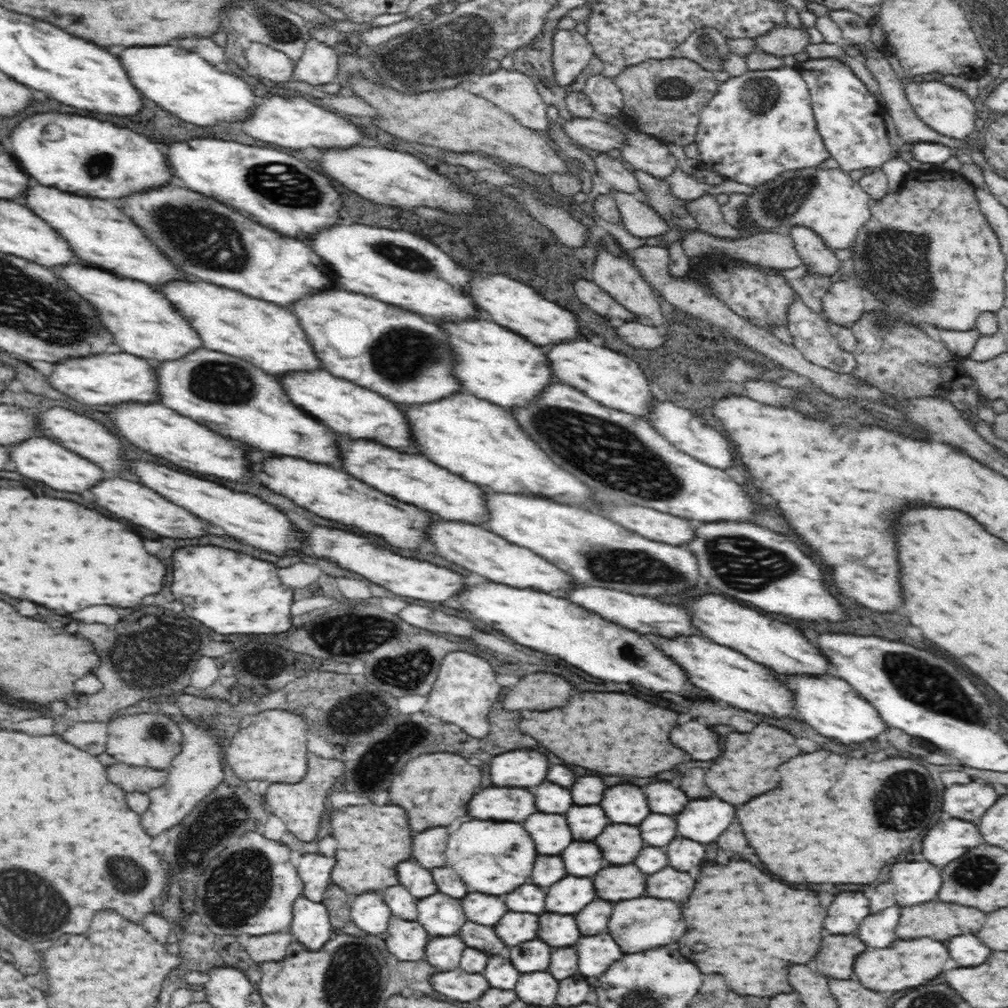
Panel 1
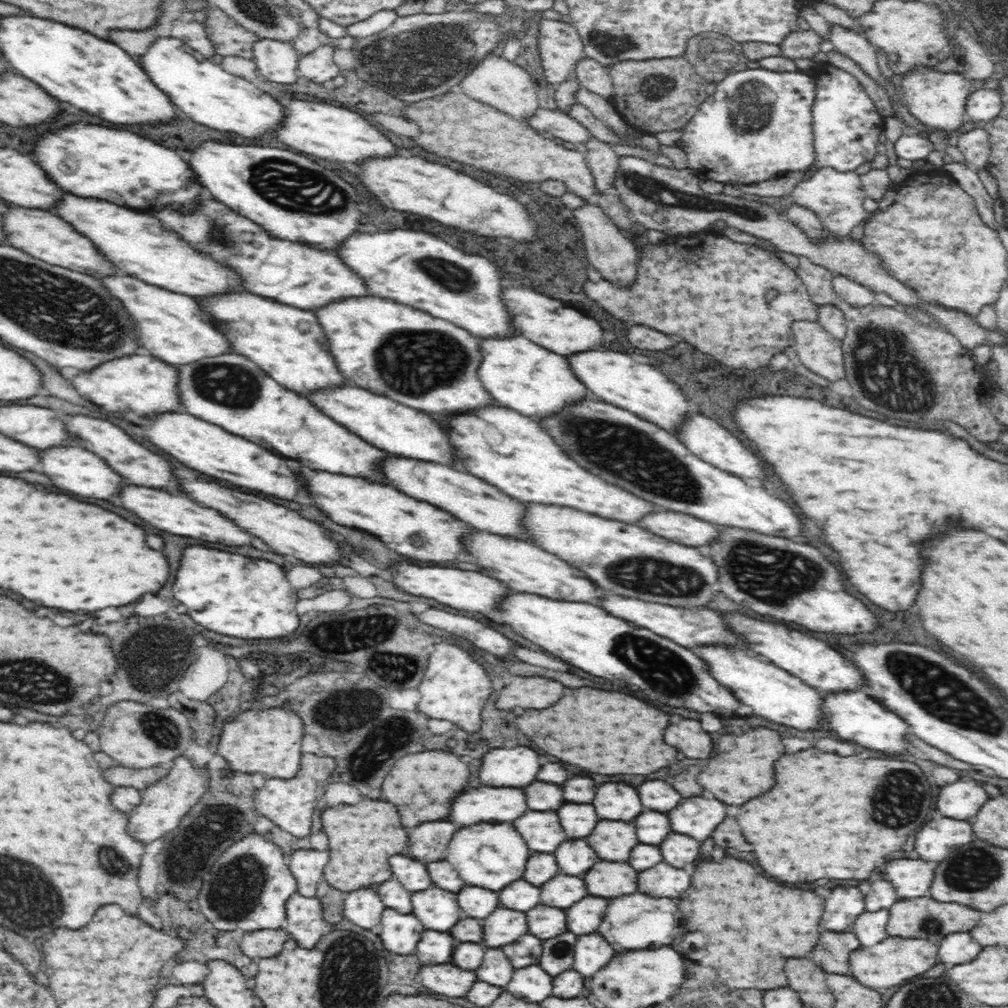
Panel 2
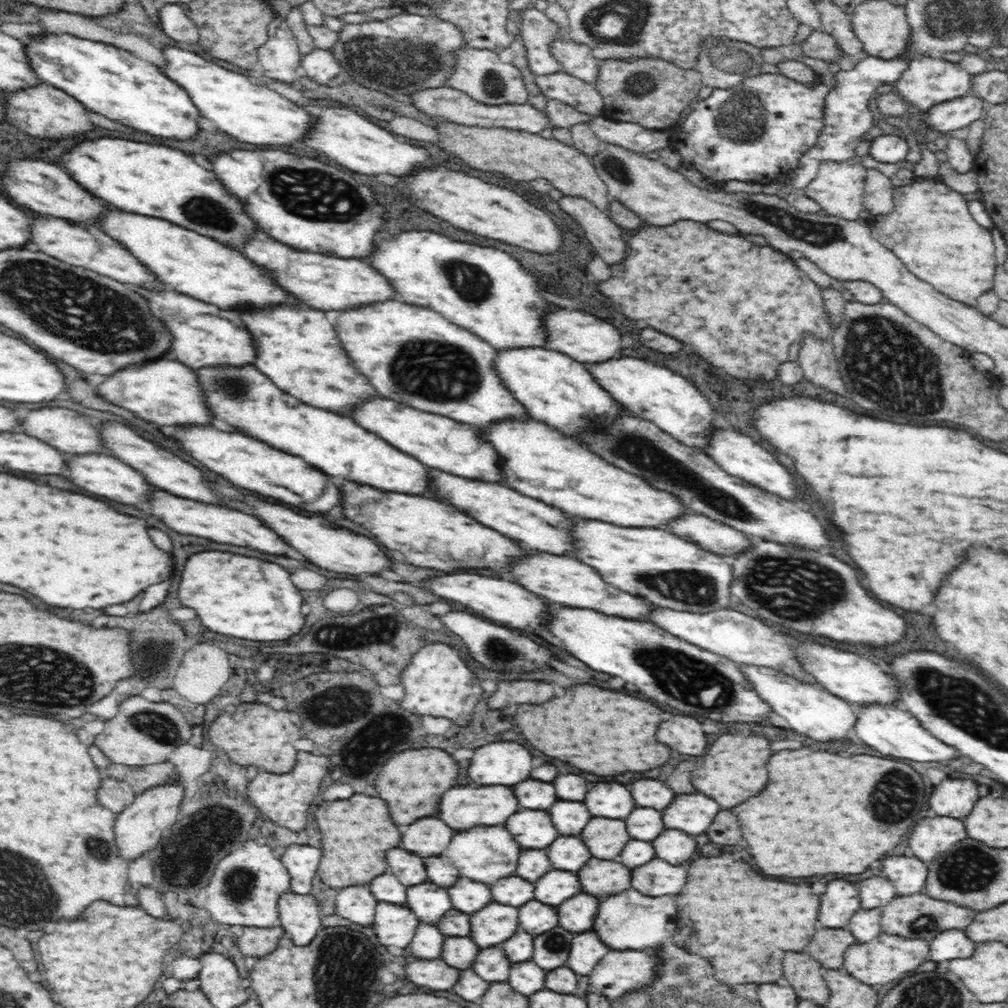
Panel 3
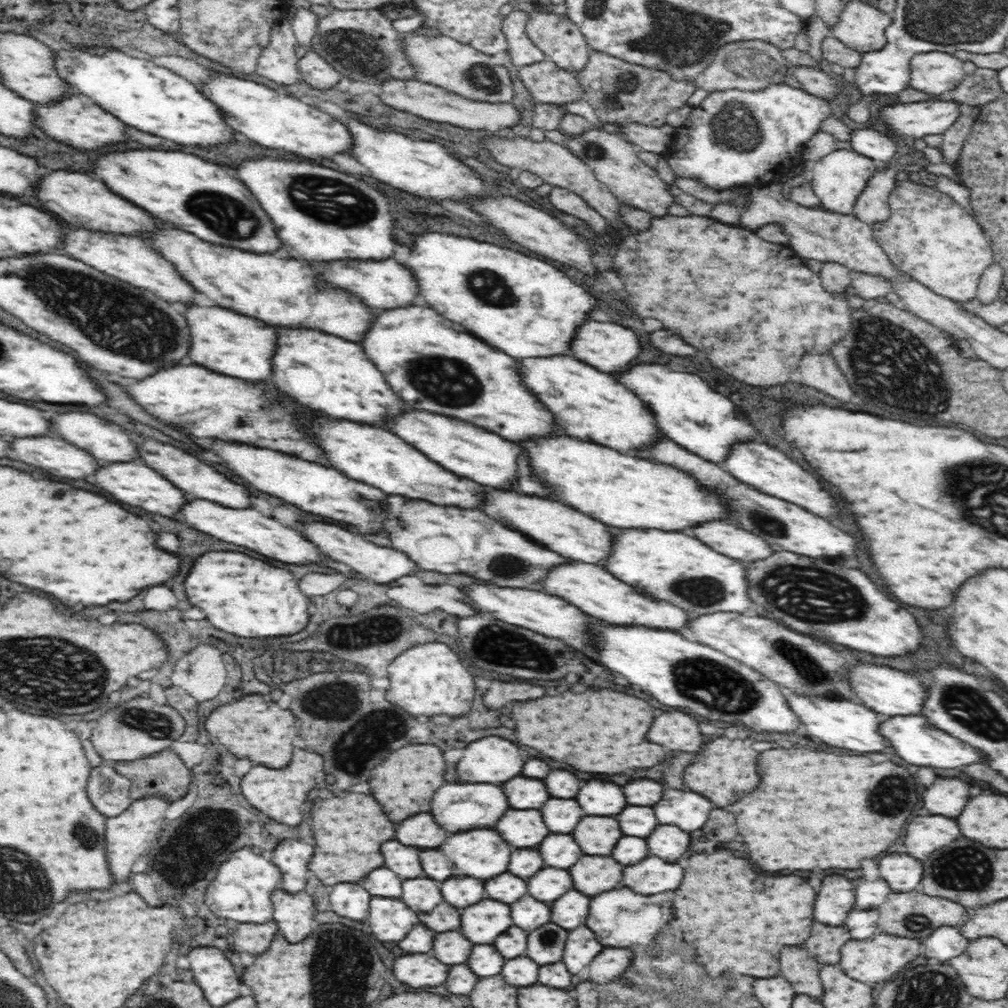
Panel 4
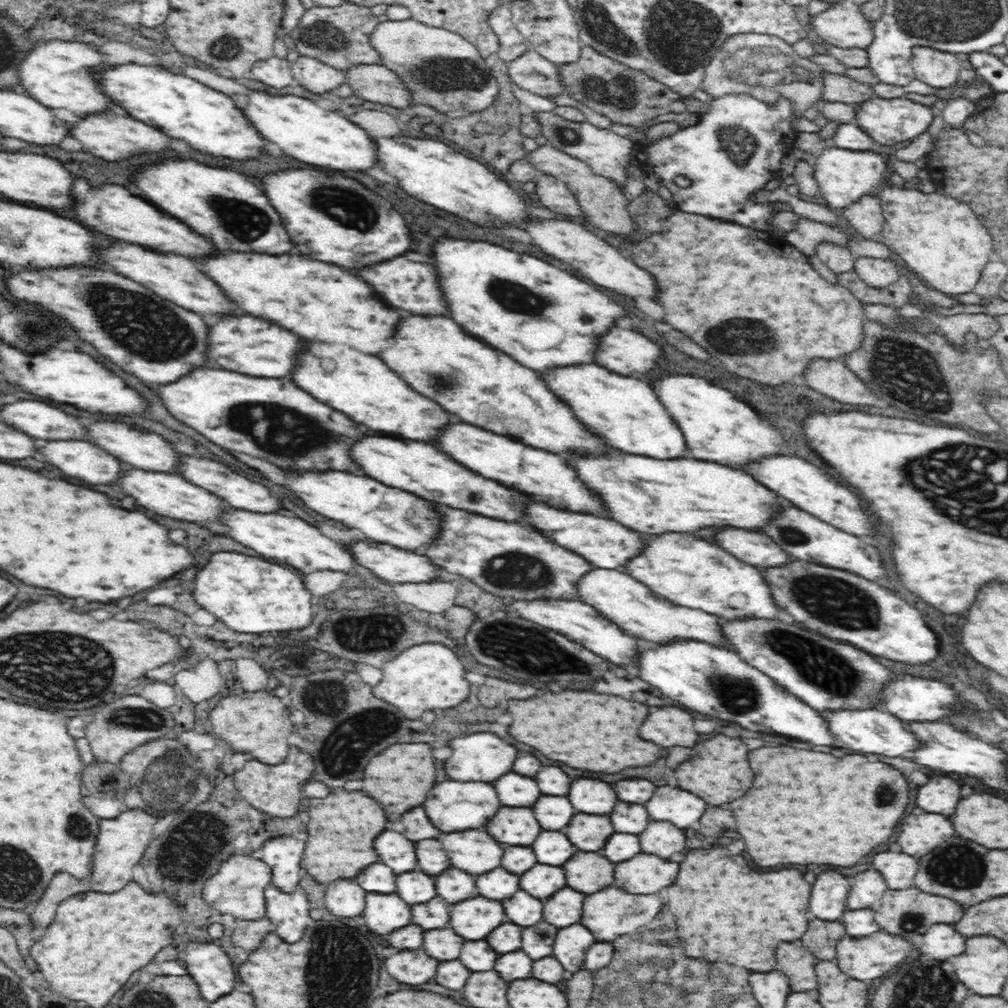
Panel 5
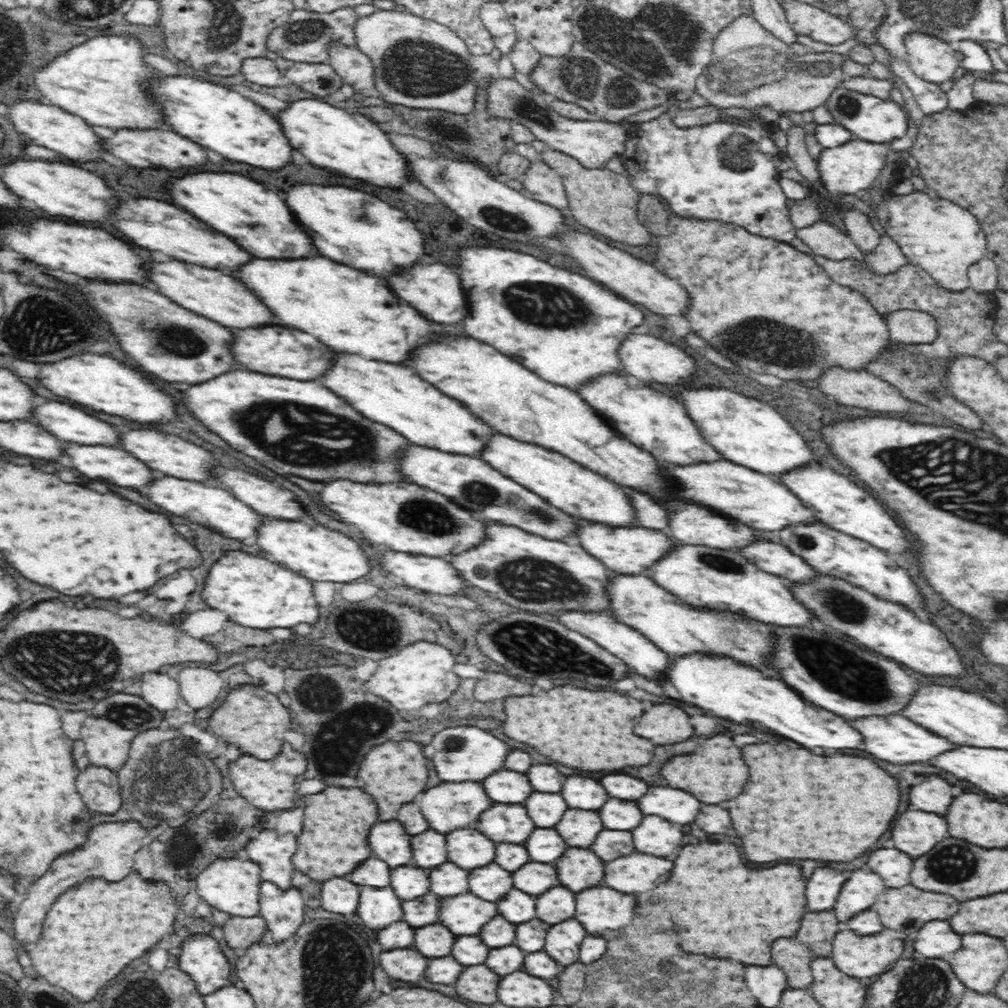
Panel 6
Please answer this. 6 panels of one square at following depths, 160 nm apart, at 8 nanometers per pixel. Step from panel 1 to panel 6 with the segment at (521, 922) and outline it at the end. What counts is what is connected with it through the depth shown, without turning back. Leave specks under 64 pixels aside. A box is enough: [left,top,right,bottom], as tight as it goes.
[440,894,498,936]

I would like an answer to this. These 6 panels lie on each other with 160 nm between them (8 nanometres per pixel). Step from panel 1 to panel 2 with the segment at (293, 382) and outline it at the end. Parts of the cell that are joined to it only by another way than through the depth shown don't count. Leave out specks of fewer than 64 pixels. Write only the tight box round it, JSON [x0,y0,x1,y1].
[306,386,446,462]

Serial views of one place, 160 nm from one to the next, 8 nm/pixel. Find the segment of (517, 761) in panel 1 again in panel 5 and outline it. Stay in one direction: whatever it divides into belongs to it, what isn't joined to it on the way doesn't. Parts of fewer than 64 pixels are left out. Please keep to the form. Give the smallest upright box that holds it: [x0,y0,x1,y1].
[446,732,518,782]

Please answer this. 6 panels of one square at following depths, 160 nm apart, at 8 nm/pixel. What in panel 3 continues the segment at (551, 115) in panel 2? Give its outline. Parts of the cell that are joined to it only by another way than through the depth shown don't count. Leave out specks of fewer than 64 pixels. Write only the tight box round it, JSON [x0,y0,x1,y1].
[410,86,556,133]

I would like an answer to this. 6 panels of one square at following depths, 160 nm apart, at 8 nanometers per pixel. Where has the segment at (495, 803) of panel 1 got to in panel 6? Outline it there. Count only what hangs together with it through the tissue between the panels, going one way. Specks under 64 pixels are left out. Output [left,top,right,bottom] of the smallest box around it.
[418,782,494,832]

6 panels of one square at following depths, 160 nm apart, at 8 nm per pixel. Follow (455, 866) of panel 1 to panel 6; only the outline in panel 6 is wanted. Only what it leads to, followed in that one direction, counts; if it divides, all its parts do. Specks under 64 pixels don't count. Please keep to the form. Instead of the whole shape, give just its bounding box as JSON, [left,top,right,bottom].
[446,828,496,870]

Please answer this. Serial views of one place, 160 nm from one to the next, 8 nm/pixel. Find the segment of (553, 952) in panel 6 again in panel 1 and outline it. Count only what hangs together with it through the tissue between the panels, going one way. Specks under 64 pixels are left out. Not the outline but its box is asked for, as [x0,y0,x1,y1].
[576,934,625,978]

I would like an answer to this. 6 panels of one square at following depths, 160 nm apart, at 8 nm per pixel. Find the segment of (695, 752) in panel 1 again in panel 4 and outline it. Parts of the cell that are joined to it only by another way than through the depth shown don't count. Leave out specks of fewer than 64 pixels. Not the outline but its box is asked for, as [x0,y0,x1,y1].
[650,712,704,752]

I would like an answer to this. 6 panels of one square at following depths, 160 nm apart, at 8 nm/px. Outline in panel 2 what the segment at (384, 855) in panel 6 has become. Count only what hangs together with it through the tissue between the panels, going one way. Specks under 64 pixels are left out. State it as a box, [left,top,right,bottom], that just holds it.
[390,856,434,893]

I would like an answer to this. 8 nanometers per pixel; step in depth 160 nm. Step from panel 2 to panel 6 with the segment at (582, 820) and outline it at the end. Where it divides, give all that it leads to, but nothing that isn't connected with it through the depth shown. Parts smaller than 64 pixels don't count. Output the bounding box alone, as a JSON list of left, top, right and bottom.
[526,792,568,828]

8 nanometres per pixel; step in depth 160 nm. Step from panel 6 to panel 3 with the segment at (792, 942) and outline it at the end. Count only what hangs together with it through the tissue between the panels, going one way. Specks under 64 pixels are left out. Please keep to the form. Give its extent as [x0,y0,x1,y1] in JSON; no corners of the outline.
[784,954,830,1006]

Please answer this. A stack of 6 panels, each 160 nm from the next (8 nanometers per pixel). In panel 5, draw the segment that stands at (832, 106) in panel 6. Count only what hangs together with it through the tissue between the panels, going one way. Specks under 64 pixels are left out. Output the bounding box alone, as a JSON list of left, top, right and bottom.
[853,96,937,146]

